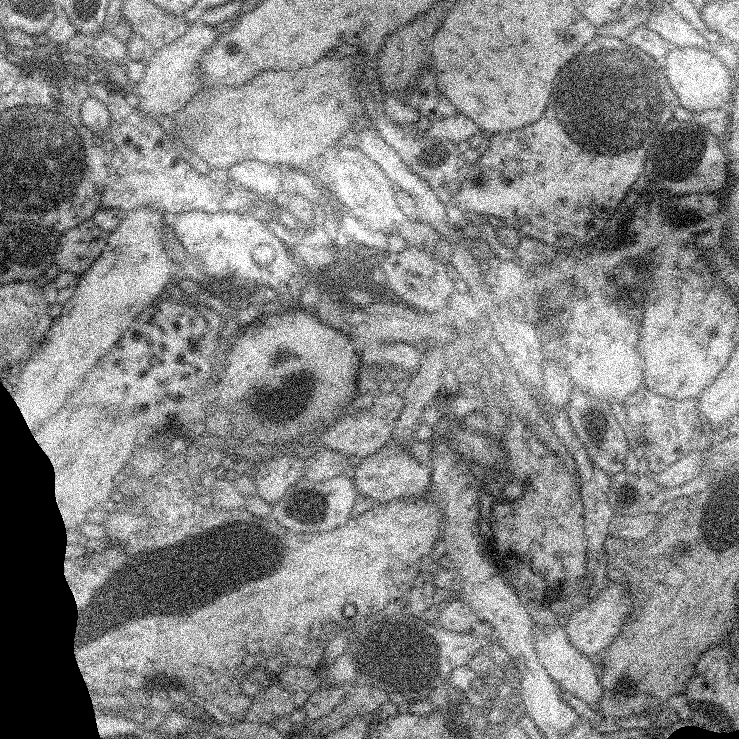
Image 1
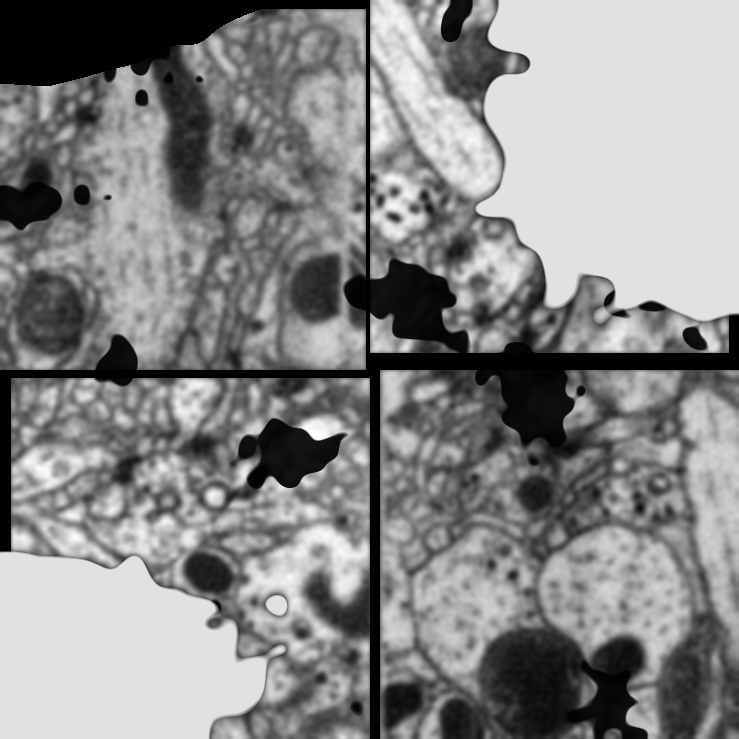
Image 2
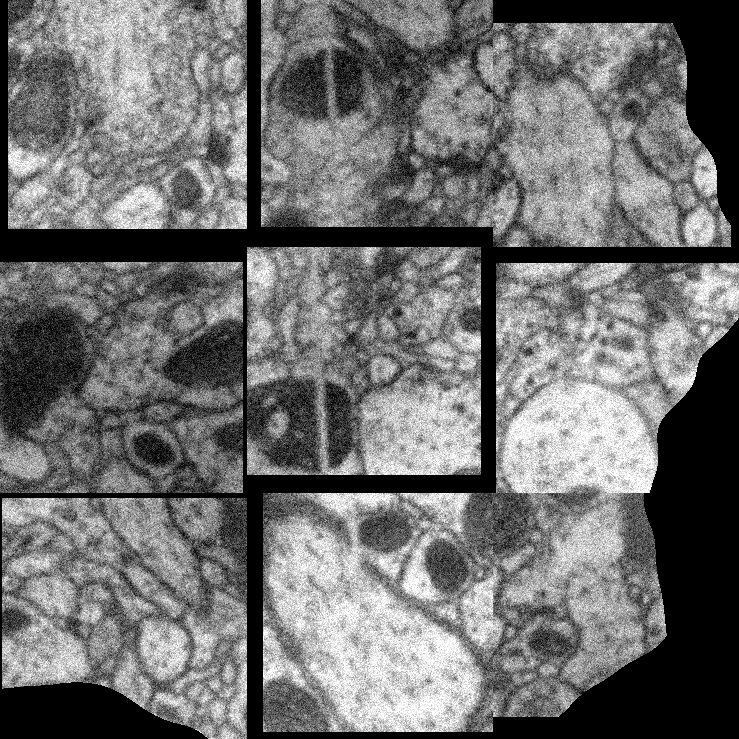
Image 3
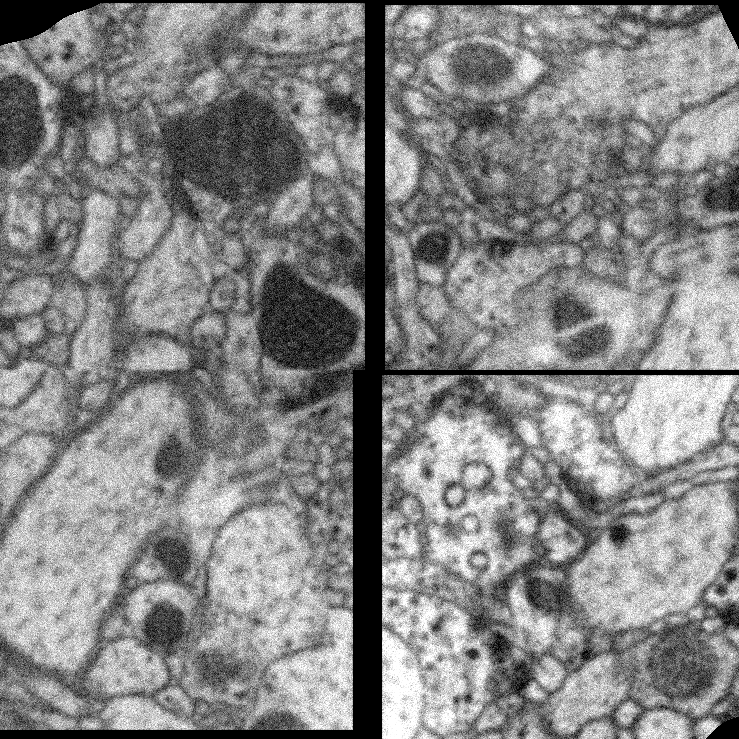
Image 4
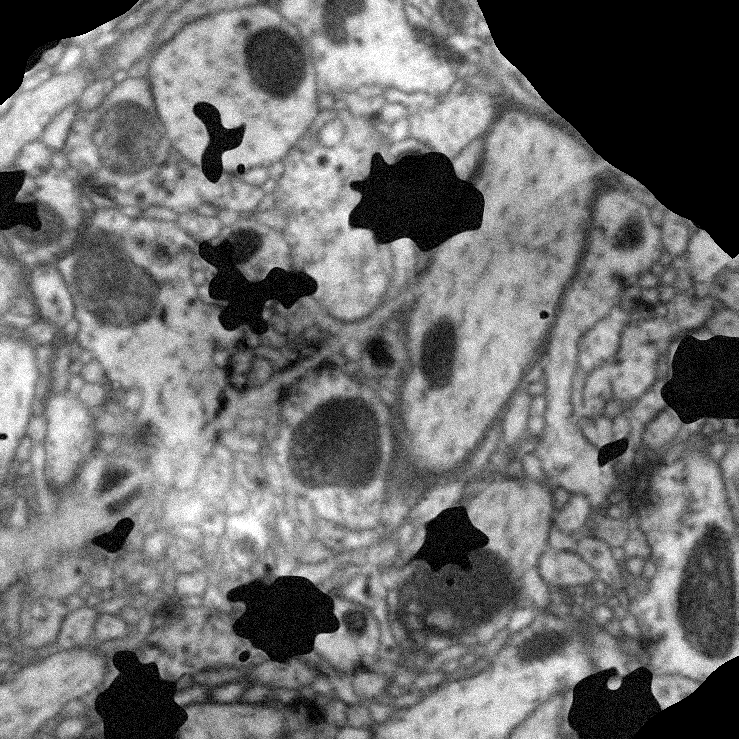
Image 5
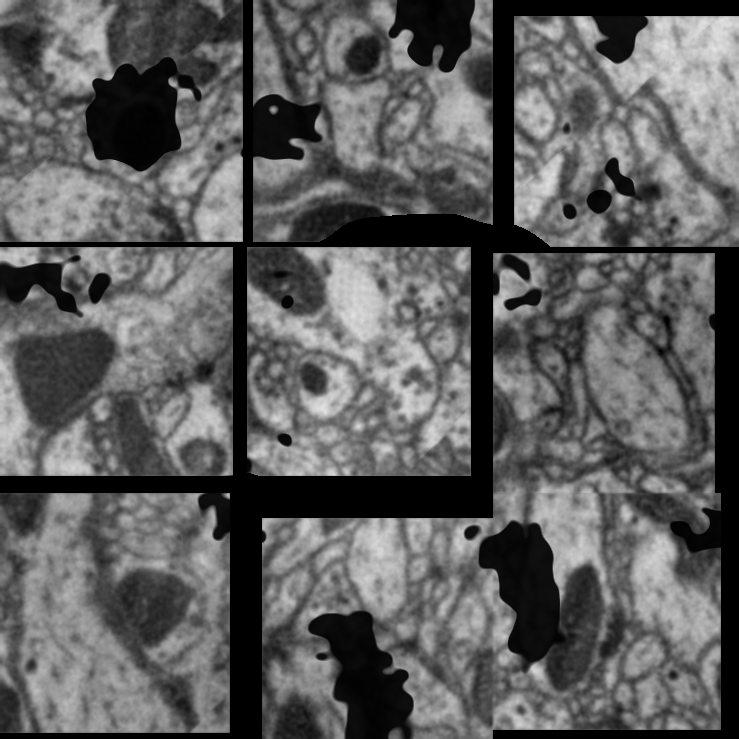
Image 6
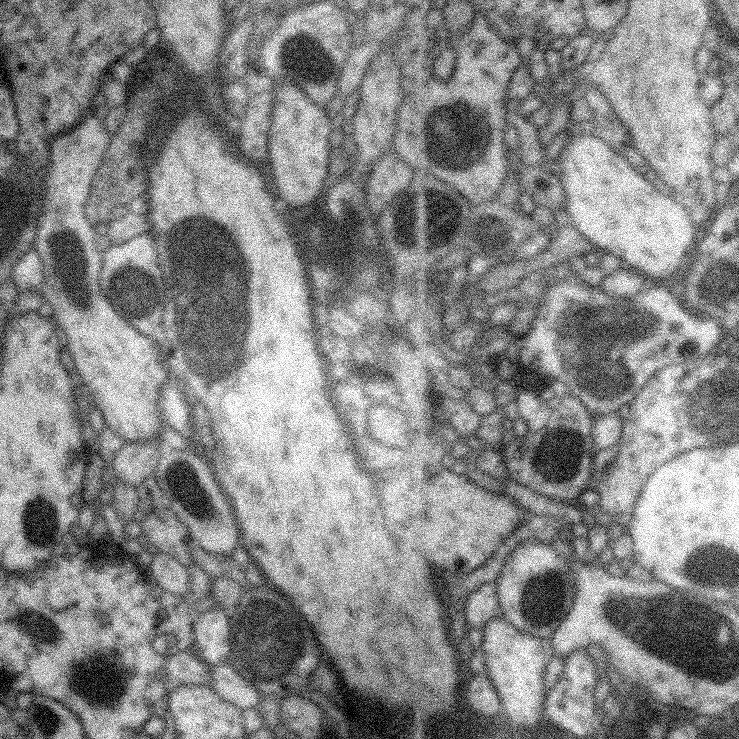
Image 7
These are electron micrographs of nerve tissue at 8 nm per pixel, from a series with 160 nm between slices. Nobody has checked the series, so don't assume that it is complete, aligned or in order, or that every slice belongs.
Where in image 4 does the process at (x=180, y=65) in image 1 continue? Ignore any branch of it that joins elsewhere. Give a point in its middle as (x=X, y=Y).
(x=593, y=694)

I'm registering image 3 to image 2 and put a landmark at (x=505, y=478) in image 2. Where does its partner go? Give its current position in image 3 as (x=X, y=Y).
(x=440, y=308)

